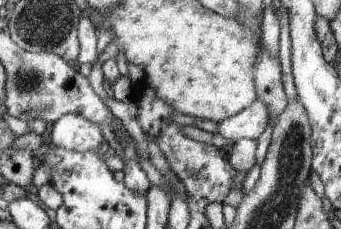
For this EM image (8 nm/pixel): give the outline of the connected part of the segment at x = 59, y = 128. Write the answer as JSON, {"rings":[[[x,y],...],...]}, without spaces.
{"rings":[[[79,114],[62,115],[53,123],[50,135],[55,147],[79,153],[101,147],[105,140],[100,127]]]}

